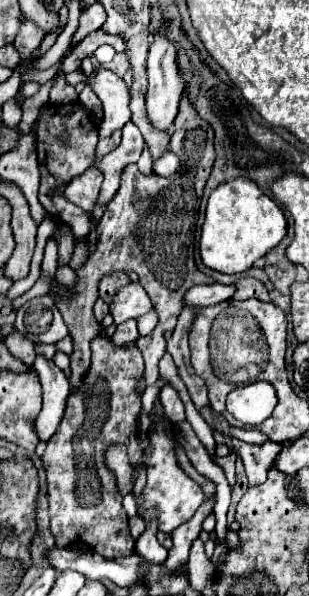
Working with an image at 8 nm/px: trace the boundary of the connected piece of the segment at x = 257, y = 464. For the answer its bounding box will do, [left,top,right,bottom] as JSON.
[212,428,290,486]

